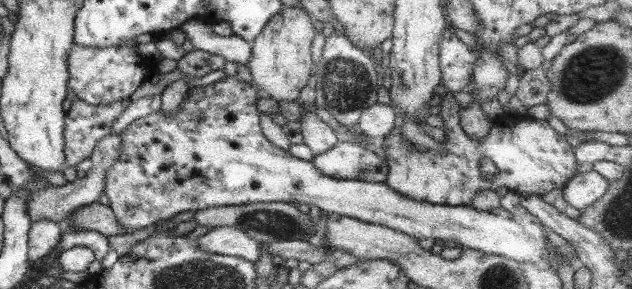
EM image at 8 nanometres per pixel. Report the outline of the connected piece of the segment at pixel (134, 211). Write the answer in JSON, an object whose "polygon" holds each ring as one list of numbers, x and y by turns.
{"polygon":[[225,77,206,87,191,88,187,98,183,98,179,110,171,116,165,110,152,112,129,124,120,135,120,155,105,176,105,195,109,197,110,208,115,212,119,225,127,233,140,230,147,225,171,219,183,211,204,210,219,205,233,206,246,203,267,203,285,201,285,203,306,203,317,205,319,209,340,216,357,218,359,221,384,225,391,229,407,233,419,240,433,238,457,244,462,248,481,250,489,255,500,255,518,261,535,261,545,269,558,273,557,257,562,256,550,243,545,244,525,232,525,229,513,218,505,218,488,211,480,211,470,205,435,205,433,202,415,201,393,191,385,183,357,181,357,179,337,179,327,177,319,171,313,162,293,157,270,143,261,132,260,111,257,102,260,91,237,77]]}

